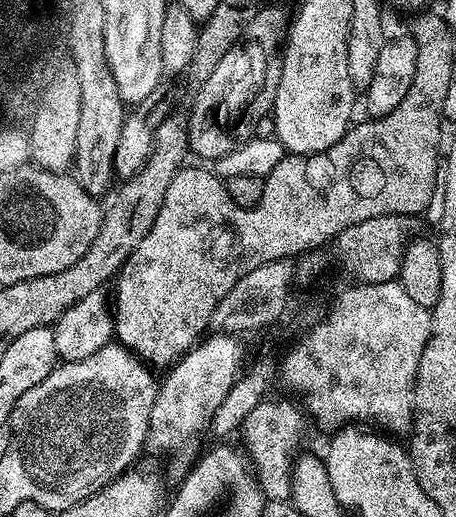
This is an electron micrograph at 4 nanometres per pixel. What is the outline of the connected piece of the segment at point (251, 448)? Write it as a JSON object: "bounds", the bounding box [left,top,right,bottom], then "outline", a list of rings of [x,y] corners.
{"bounds":[242,400,300,501],"outline":[[[272,400],[258,403],[258,407],[246,415],[242,426],[243,448],[265,498],[286,501],[292,496],[292,467],[300,445],[300,413],[292,401]]]}

